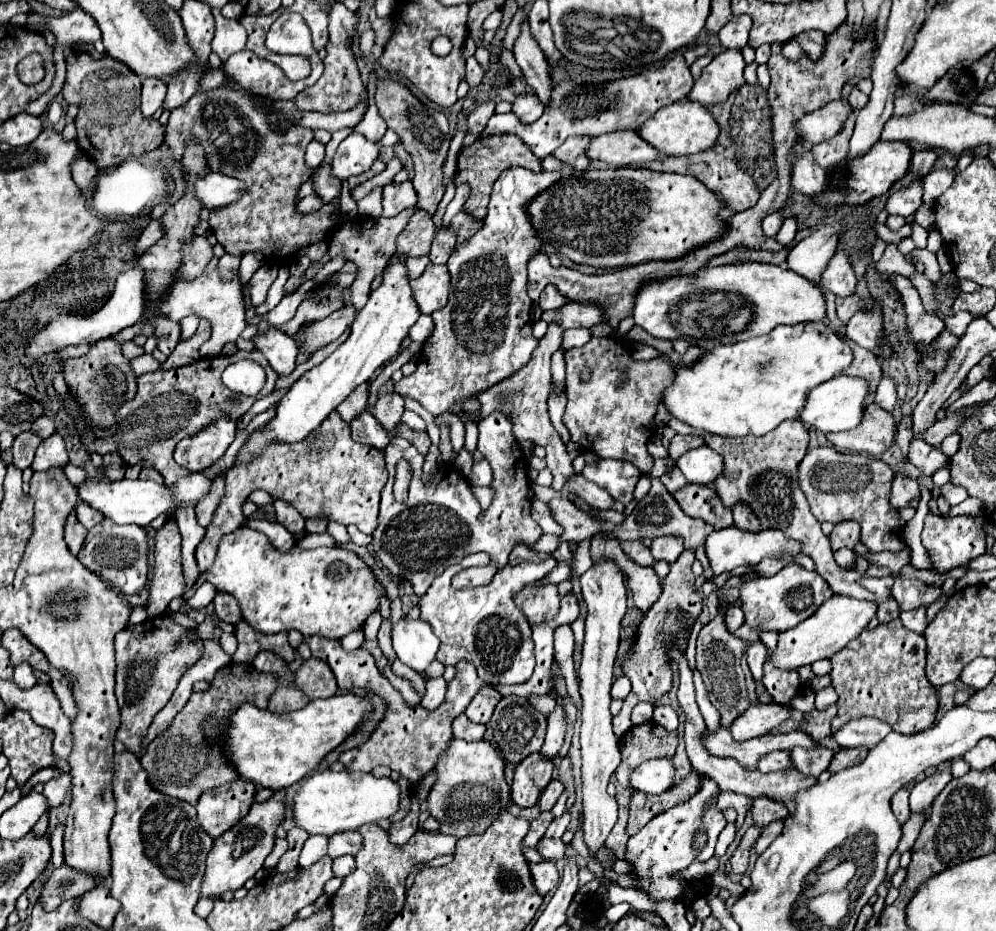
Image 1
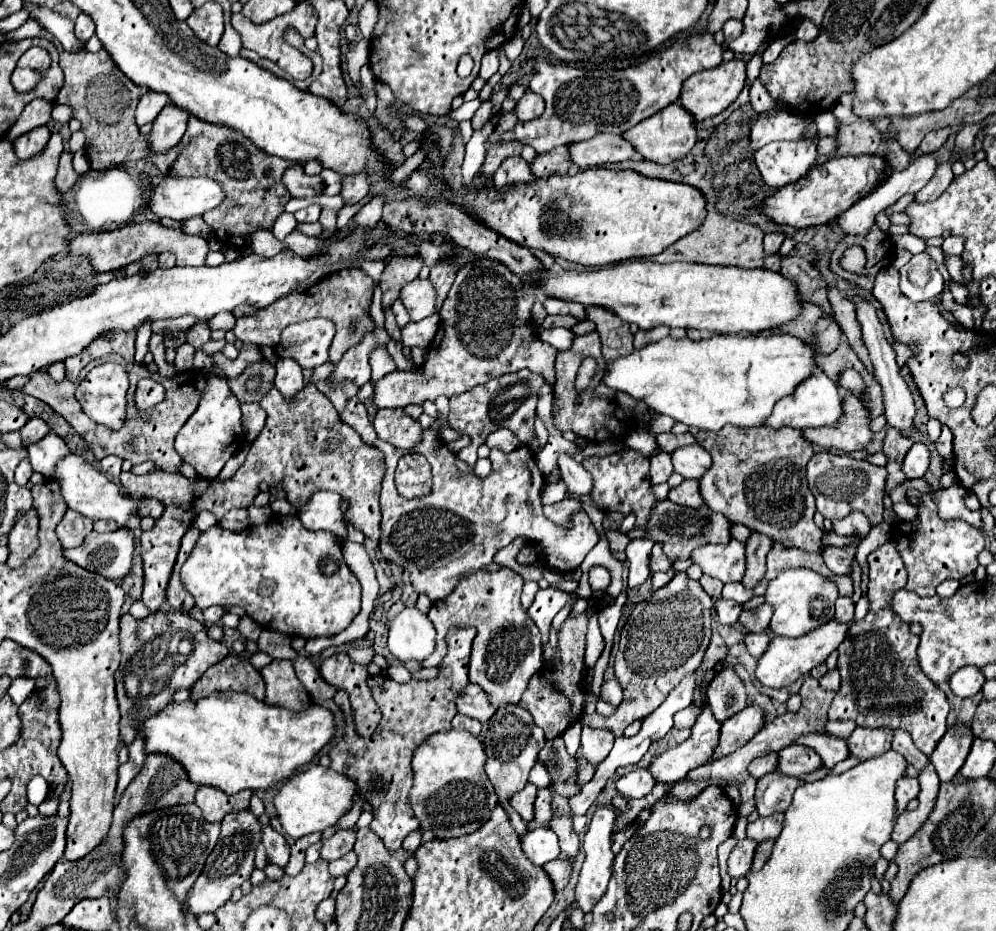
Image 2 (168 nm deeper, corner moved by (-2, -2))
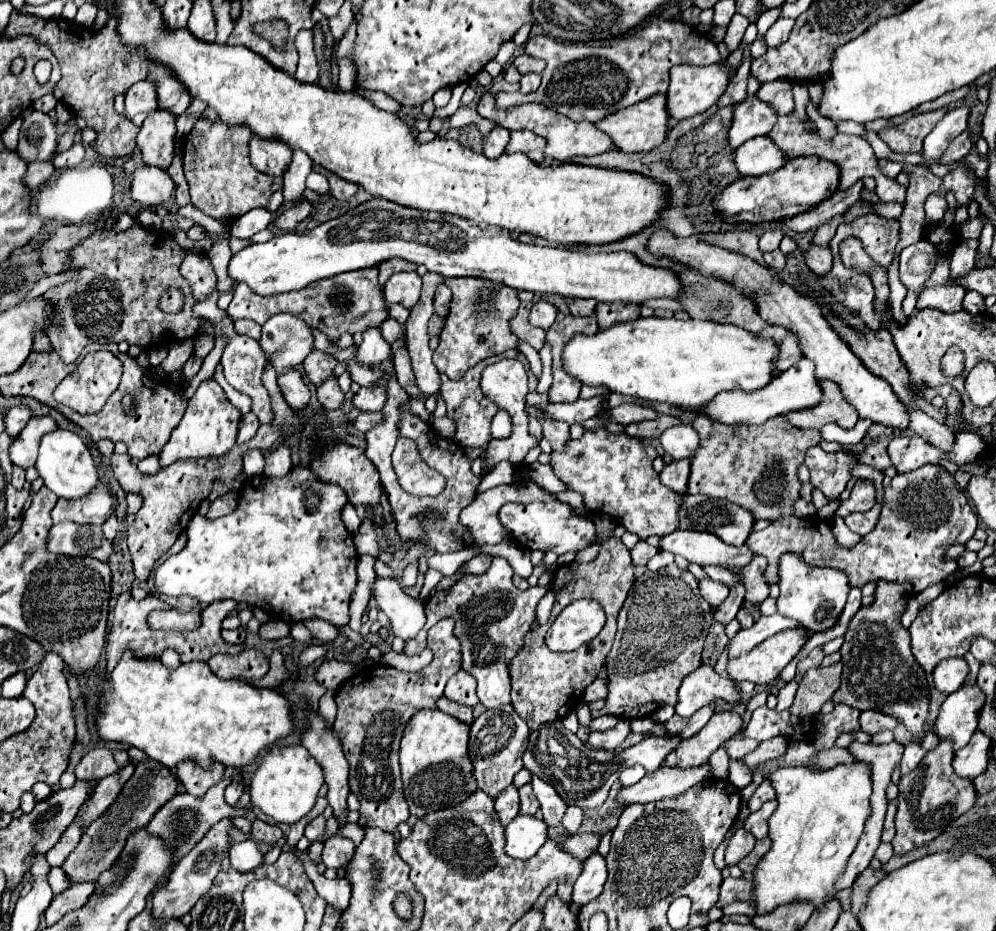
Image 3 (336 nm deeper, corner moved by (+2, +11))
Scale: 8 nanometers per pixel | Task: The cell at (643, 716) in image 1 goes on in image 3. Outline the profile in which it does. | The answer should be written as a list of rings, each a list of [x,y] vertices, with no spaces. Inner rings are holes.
[[[618,720],[618,724],[612,730],[606,732],[592,732],[590,734],[590,744],[594,748],[606,748],[606,750],[614,750],[618,744],[624,742],[624,738],[630,734],[630,720]]]

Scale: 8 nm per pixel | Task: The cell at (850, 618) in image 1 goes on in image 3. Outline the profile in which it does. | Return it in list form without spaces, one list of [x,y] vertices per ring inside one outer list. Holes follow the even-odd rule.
[[[784,630],[756,648],[752,652],[730,658],[726,664],[726,672],[734,682],[750,680],[754,684],[770,684],[774,682],[784,666],[802,650],[808,640],[808,632],[802,630]]]

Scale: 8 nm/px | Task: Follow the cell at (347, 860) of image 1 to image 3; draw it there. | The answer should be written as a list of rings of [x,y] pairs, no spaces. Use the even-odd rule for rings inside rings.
[[[332,836],[330,840],[324,842],[322,862],[326,864],[326,868],[342,868],[350,862],[352,856],[354,856],[352,840],[344,836]]]

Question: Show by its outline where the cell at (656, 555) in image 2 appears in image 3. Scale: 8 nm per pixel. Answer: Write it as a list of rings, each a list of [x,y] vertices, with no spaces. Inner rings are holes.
[[[638,542],[632,550],[630,550],[630,556],[632,556],[632,564],[634,566],[646,566],[646,562],[658,554],[658,548],[654,546],[648,546],[646,542]]]

